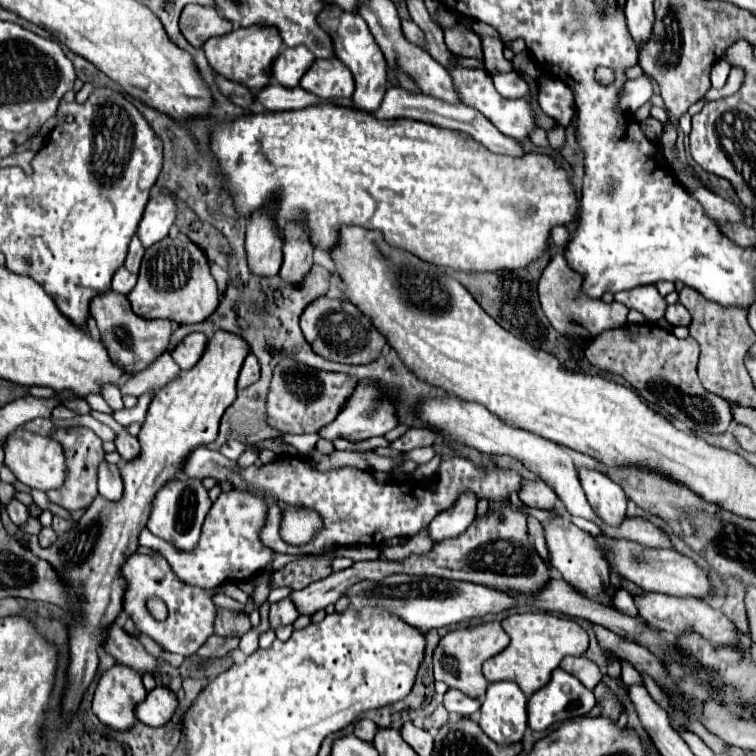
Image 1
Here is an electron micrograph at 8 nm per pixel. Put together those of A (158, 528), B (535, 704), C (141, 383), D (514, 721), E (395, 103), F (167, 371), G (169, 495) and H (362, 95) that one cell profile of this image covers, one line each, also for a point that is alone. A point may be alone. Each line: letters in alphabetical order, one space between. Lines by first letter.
A G
B
C F
D
E
H

